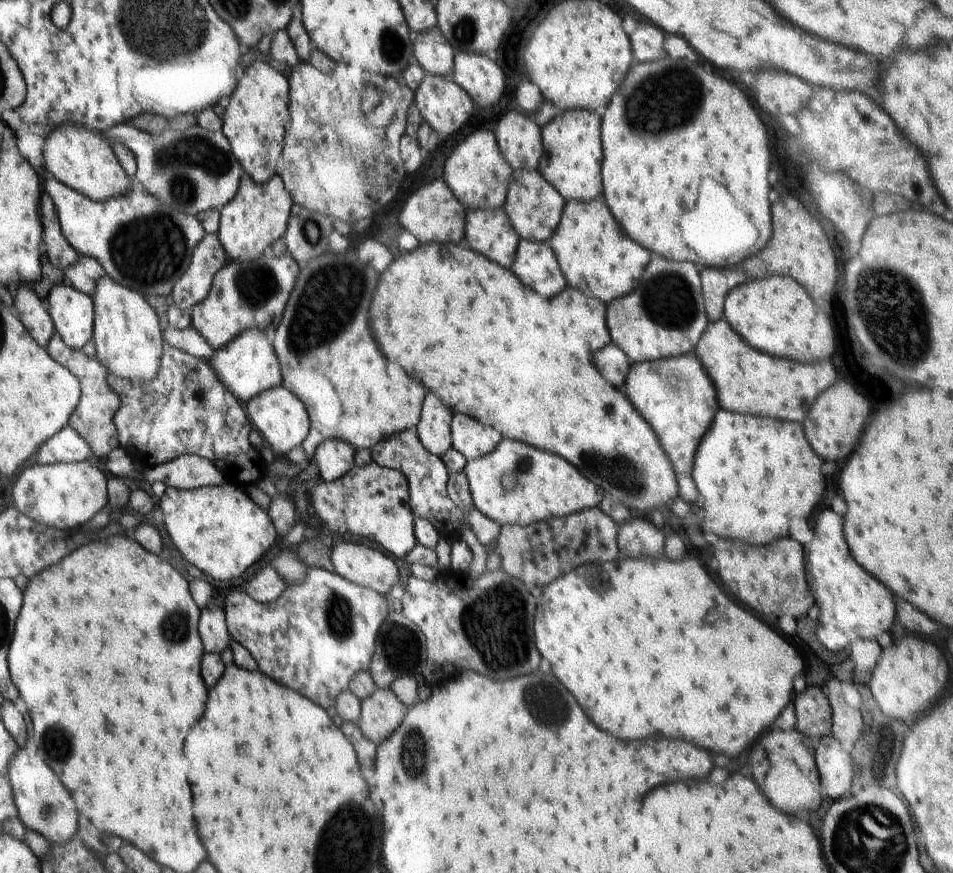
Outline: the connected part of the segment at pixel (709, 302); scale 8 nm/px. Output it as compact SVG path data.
M712 267L700 268L699 273L707 320L716 322L724 316L724 301L729 292L726 276L723 269Z

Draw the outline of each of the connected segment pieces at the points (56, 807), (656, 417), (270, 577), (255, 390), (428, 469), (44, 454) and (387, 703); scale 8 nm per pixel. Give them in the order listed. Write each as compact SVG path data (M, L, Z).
M31 732L26 746L19 748L10 759L9 780L12 782L13 797L17 804L18 817L28 830L38 832L50 844L68 844L78 828L78 810L69 789L62 784L61 777L50 768L40 754Z
M692 351L684 356L637 362L630 366L625 382L626 398L630 398L638 414L652 426L660 446L664 448L674 468L676 482L680 484L680 498L690 504L702 502L692 480L692 466L698 444L702 436L710 430L714 414L720 408L710 376L706 374L702 362Z
M270 564L263 569L260 569L258 574L251 579L246 592L248 596L256 602L268 604L274 602L287 587L284 578L274 570L274 566Z
M258 328L243 330L234 337L226 346L214 351L208 360L210 368L218 376L218 380L238 398L243 404L250 402L254 396L276 388L282 382L280 362L276 358L276 351L272 343L266 338L266 333Z
M404 430L404 432L390 436L390 438L379 440L378 444L371 448L371 457L378 466L398 469L398 472L406 477L413 515L429 520L440 538L449 538L450 542L458 540L462 524L466 524L474 536L478 538L480 544L484 544L485 547L494 545L498 534L500 534L501 524L484 516L475 506L472 506L468 512L462 512L458 506L454 506L454 502L450 500L447 493L449 472L446 470L444 462L442 462L441 457L430 454L420 444L416 431Z
M66 427L42 446L36 456L36 464L86 462L90 458L94 458L90 446L83 438L80 438L80 435L72 427Z
M390 688L376 689L372 696L361 700L361 713L357 725L366 740L382 744L404 720L406 708Z

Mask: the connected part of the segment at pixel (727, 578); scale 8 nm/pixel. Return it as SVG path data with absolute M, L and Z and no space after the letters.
M704 534L704 538L714 546L714 556L718 560L718 574L724 580L730 594L740 602L750 606L754 612L776 612L799 618L814 606L814 596L805 569L804 545L792 538L778 540L772 546L746 544L724 540L714 534Z

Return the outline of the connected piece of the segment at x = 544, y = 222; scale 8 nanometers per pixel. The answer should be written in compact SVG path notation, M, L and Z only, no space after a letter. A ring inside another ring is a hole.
M518 169L512 172L512 180L508 186L502 210L506 212L506 216L521 239L544 242L550 240L550 236L560 224L565 203L562 194L556 188L552 188L542 178L540 172Z

